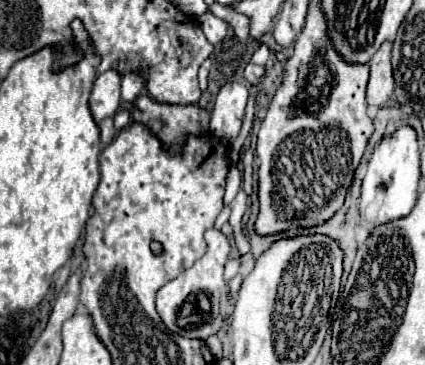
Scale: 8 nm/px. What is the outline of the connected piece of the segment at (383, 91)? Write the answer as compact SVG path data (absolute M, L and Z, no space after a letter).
M385 42L379 52L369 62L369 84L367 84L367 104L385 106L393 96L393 70L391 70L391 44Z

